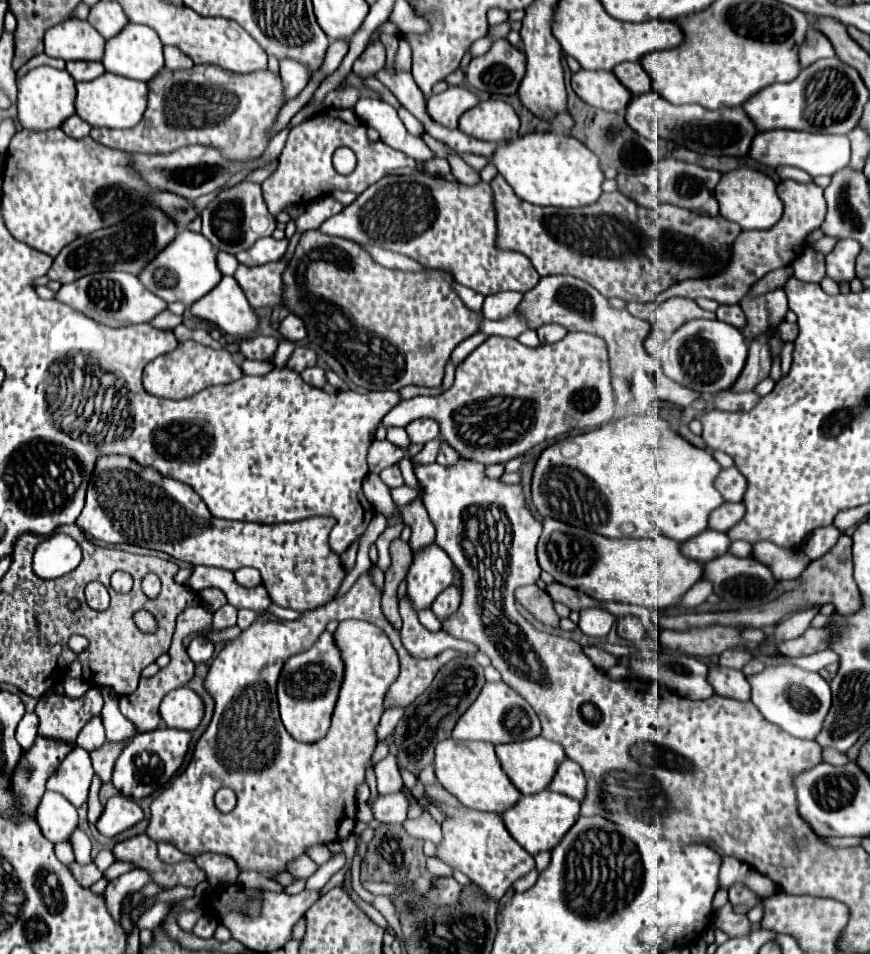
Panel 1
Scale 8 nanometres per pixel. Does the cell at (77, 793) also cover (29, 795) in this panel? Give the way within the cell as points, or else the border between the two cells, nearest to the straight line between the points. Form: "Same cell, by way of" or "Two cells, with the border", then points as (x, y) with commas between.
Two cells, with the border (47, 790), (46, 783), (49, 776), (56, 771), (60, 763), (65, 759), (65, 756), (73, 749), (73, 746)

